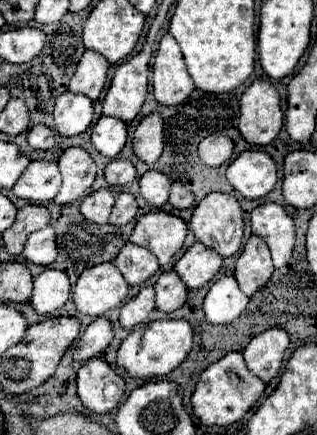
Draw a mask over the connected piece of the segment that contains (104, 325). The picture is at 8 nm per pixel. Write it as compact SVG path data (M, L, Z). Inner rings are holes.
M97 316L81 334L73 358L79 362L87 362L89 358L101 354L113 340L113 324L105 316Z

